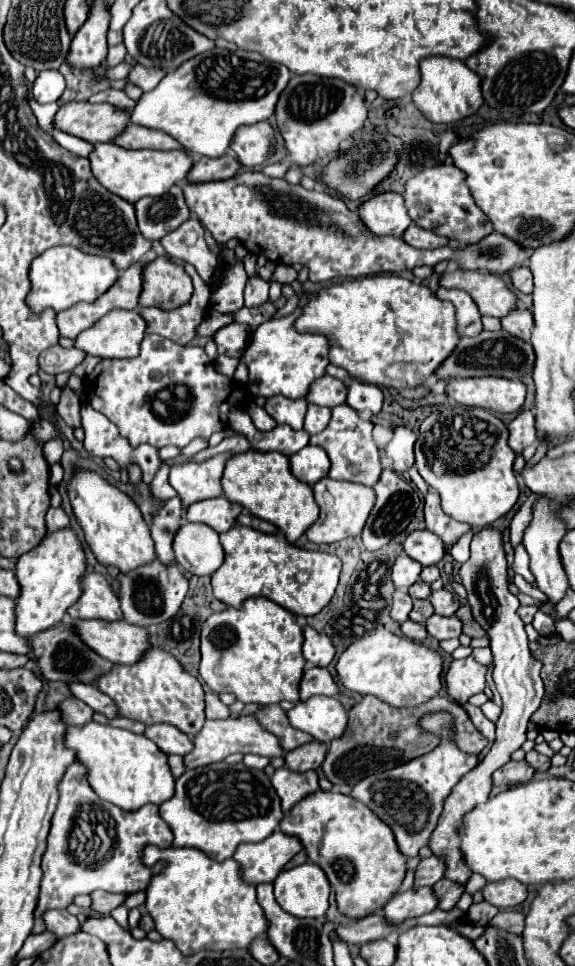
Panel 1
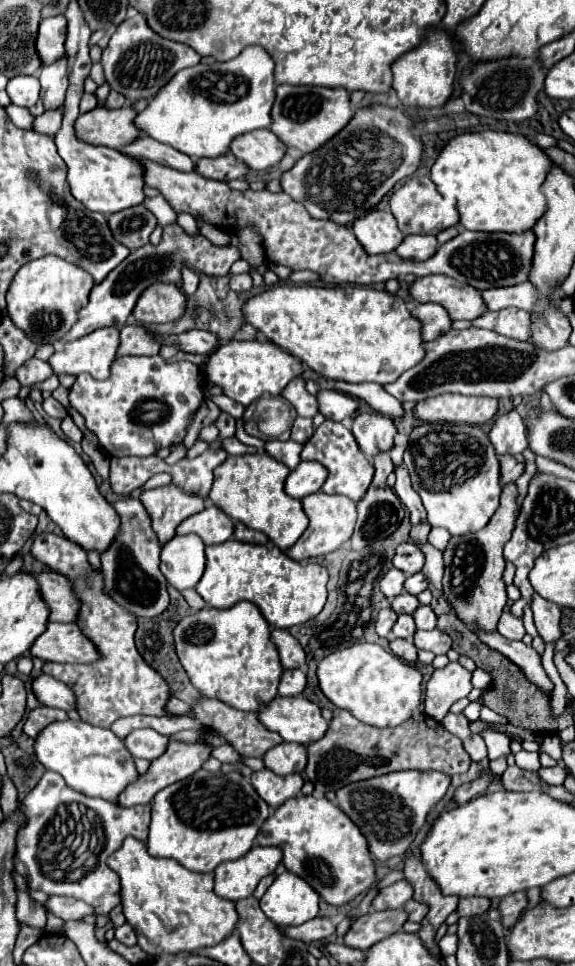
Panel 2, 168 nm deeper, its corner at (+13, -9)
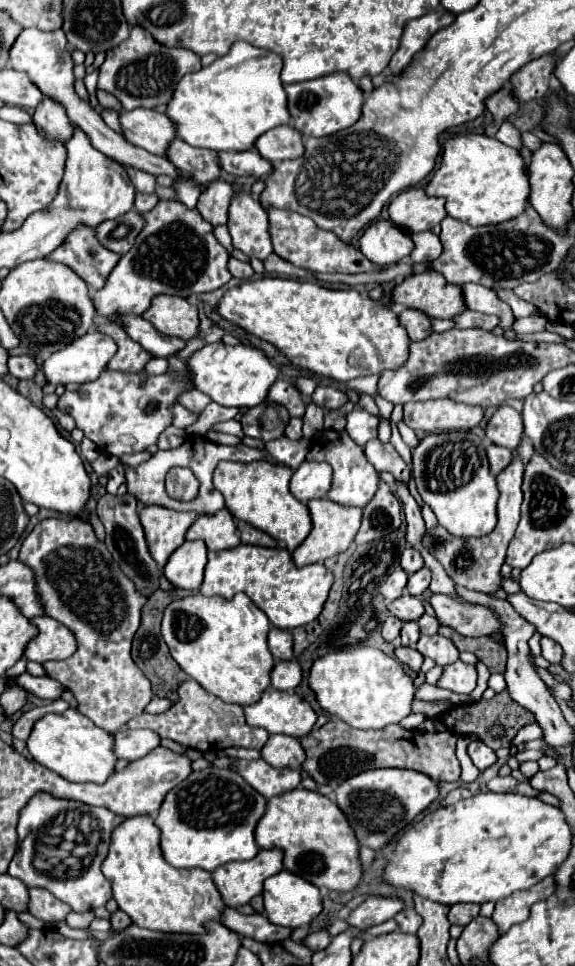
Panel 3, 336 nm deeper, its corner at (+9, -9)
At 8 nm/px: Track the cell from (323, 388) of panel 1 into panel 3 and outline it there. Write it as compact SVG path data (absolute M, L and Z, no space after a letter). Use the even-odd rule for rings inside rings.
M279 379L273 383L271 391L267 393L265 403L277 403L285 407L291 417L303 417L305 413L305 403L303 403L301 393L295 389L291 381L285 381L285 379Z

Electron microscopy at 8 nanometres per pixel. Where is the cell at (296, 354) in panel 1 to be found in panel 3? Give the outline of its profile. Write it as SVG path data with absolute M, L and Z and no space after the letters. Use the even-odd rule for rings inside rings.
M209 343L201 349L197 349L187 359L187 369L193 375L193 385L211 397L211 401L225 405L225 407L255 407L261 405L267 397L269 387L275 383L279 369L265 357L261 349L247 347L247 345L223 345Z

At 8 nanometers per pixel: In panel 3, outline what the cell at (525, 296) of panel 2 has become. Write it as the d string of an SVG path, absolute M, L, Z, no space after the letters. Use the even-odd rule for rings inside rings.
M465 283L463 285L463 301L467 303L467 309L471 311L479 311L479 313L487 313L487 315L495 315L499 317L499 327L505 331L505 337L511 340L519 340L511 325L515 321L511 307L507 303L503 303L493 289L487 289L483 285L475 285L475 283Z

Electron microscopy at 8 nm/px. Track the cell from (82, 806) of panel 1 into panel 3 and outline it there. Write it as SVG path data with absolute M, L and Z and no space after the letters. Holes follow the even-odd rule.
M37 793L21 811L17 833L19 847L9 865L9 873L23 883L39 883L27 887L49 889L57 899L71 905L73 911L93 911L111 899L111 883L101 875L101 863L107 857L111 831L123 821L103 807L91 807L77 801L55 799L49 793Z

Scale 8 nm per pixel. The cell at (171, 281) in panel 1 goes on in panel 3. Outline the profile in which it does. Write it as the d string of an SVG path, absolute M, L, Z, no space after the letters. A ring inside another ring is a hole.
M157 295L143 317L167 337L189 341L199 335L199 311L183 297Z

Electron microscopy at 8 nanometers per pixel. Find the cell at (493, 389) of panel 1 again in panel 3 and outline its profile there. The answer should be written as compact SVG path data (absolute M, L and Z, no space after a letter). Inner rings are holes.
M435 399L403 405L403 423L415 431L469 431L483 419L483 409L475 405L455 403L451 399Z

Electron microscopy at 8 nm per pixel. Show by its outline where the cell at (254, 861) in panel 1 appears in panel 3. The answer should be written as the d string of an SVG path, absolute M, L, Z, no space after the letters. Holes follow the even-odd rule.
M261 849L249 861L233 861L213 871L213 881L227 907L247 905L255 895L261 893L263 881L277 875L283 869L283 851Z

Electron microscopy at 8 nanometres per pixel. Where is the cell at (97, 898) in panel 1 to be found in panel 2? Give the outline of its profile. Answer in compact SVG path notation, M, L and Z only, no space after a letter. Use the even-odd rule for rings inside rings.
M49 897L45 907L63 921L77 921L83 919L85 915L95 915L95 909L89 903L73 897Z

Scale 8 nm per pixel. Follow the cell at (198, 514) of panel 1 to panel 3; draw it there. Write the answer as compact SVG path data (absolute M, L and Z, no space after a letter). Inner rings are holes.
M221 509L215 515L197 517L197 521L187 531L187 539L189 541L201 539L211 551L231 549L241 543L235 527L235 519L227 509Z

